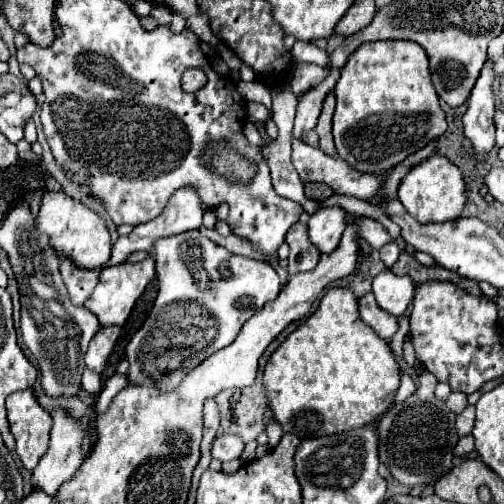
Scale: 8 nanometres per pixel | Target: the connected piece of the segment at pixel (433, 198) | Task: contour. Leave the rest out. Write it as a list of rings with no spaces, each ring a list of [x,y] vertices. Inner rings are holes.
[[[435,154],[407,172],[407,176],[399,182],[397,196],[401,204],[407,208],[407,212],[419,222],[447,222],[457,218],[465,208],[465,186],[467,184],[461,168],[457,168],[449,158]]]

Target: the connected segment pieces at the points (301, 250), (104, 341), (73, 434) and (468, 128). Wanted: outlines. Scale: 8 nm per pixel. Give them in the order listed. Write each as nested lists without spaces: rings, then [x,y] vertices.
[[[297,222],[293,228],[289,228],[289,232],[285,234],[285,242],[289,244],[289,266],[287,266],[289,276],[299,272],[309,272],[317,266],[321,254],[309,242],[305,234],[305,224]]]
[[[107,326],[107,328],[101,328],[97,332],[97,336],[93,338],[93,342],[89,344],[89,350],[85,354],[85,364],[87,364],[89,370],[93,370],[97,374],[103,374],[119,334],[121,334],[119,326]]]
[[[55,410],[53,414],[53,428],[51,428],[51,442],[49,442],[49,450],[47,454],[39,460],[37,468],[33,470],[33,476],[31,476],[31,486],[33,490],[43,490],[45,494],[49,494],[51,498],[57,494],[57,490],[61,488],[61,484],[65,480],[69,480],[73,476],[73,472],[81,466],[83,462],[83,454],[81,454],[81,446],[83,446],[83,438],[85,438],[85,426],[69,416],[67,412],[63,410]]]
[[[487,62],[481,70],[481,76],[471,90],[469,96],[469,110],[463,116],[463,126],[465,126],[465,136],[473,142],[473,148],[477,152],[475,164],[479,166],[481,162],[487,160],[491,148],[495,146],[495,124],[493,124],[493,114],[495,114],[495,98],[491,92],[491,82],[495,74],[491,70],[491,62]]]

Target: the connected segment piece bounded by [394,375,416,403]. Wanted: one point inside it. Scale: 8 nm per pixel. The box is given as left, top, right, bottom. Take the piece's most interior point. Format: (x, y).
(407, 388)

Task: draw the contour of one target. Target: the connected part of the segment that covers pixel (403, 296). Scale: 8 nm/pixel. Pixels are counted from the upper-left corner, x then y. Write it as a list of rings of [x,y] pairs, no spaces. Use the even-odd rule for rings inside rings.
[[[383,270],[373,278],[373,294],[377,306],[393,316],[399,316],[407,310],[413,300],[415,284],[409,276],[397,276],[391,270]]]

